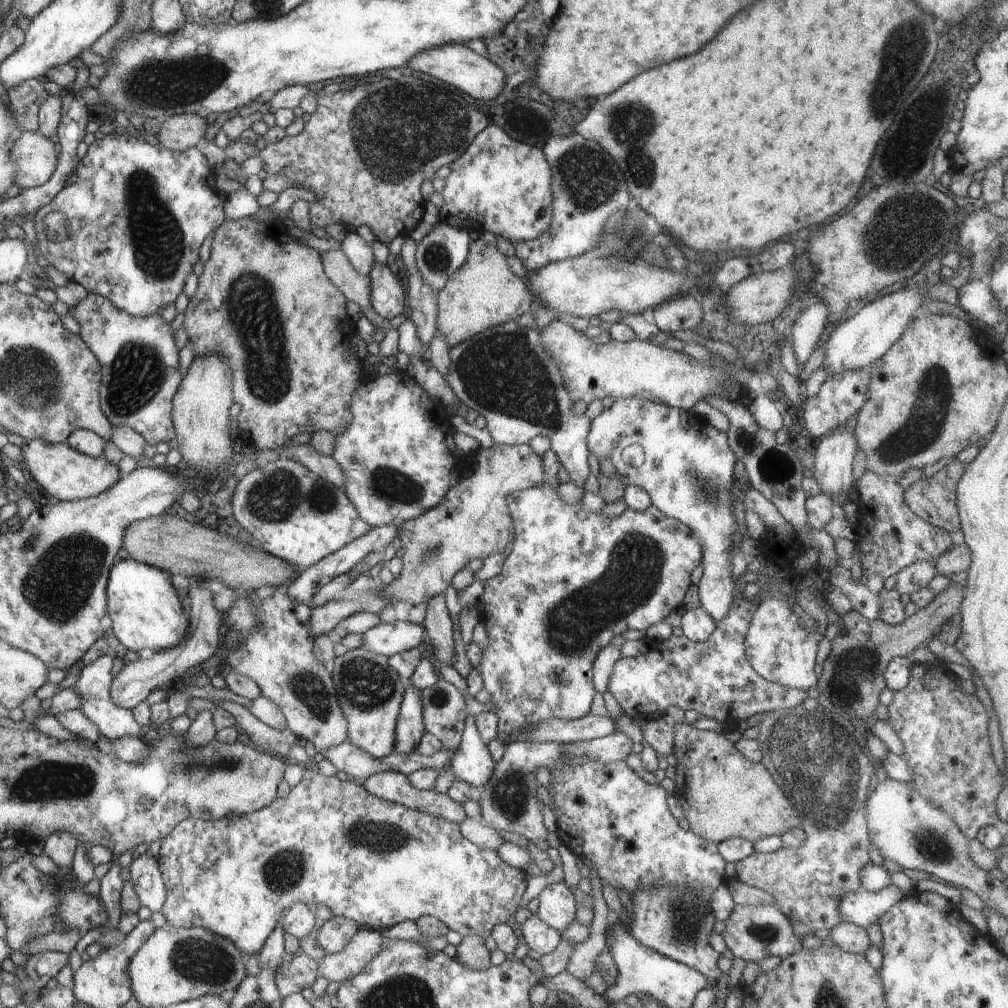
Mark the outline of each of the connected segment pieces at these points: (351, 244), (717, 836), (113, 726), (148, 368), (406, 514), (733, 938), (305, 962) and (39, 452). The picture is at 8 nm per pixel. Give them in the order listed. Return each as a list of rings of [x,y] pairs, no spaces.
[[[348,231],[340,244],[341,250],[344,251],[356,272],[361,276],[369,275],[377,259],[372,245],[355,231]]]
[[[687,722],[678,724],[674,727],[673,754],[678,764],[674,766],[676,776],[669,783],[671,793],[680,801],[684,817],[690,823],[690,831],[703,840],[718,845],[730,838],[739,837],[754,843],[773,835],[781,838],[790,828],[802,827],[802,813],[794,808],[789,798],[775,784],[765,765],[745,758],[724,734],[699,730]]]
[[[107,652],[104,656],[94,660],[92,664],[84,666],[78,680],[72,686],[76,690],[76,696],[82,698],[82,706],[80,706],[79,710],[98,727],[101,734],[106,738],[110,738],[111,742],[116,738],[122,738],[122,736],[136,736],[136,738],[147,741],[151,735],[150,729],[145,729],[140,725],[130,709],[122,708],[116,702],[112,702],[110,686],[112,686],[113,678],[110,668],[113,667],[113,660],[114,654]]]
[[[89,293],[86,300],[80,300],[76,306],[69,309],[68,315],[80,324],[78,335],[86,342],[86,346],[102,366],[100,408],[111,426],[128,426],[138,432],[150,445],[169,443],[174,438],[175,430],[170,410],[173,410],[173,397],[177,395],[178,386],[181,386],[180,380],[183,380],[182,370],[178,364],[178,346],[170,322],[162,319],[161,312],[148,318],[130,316],[130,313],[116,308],[100,294]]]
[[[407,371],[364,378],[350,400],[350,426],[336,435],[332,458],[344,472],[343,491],[362,521],[371,527],[403,524],[434,509],[451,488],[451,474],[457,464],[454,428],[446,408],[436,404]]]
[[[774,905],[735,906],[724,924],[726,924],[726,930],[722,937],[726,941],[726,947],[732,951],[736,959],[741,958],[747,963],[760,962],[766,956],[787,958],[797,952],[803,944],[803,940],[794,934],[791,920],[788,920],[778,908],[774,908]]]
[[[300,952],[288,961],[284,961],[276,974],[277,987],[283,997],[312,987],[319,978],[319,964],[315,958]]]
[[[44,440],[18,441],[24,462],[21,467],[32,479],[33,484],[42,490],[50,500],[72,501],[85,500],[109,491],[120,480],[119,466],[108,462],[104,456],[93,458],[85,453],[63,444],[44,442]]]

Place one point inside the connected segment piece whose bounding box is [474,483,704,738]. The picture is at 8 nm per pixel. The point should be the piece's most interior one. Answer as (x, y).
(575, 579)

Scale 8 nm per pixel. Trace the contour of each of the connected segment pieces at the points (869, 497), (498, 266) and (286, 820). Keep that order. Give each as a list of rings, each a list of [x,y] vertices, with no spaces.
[[[916,468],[904,472],[904,476],[880,476],[866,469],[858,480],[854,480],[853,488],[858,491],[858,502],[862,504],[860,520],[870,530],[855,541],[855,548],[860,552],[860,564],[868,577],[878,574],[880,578],[886,579],[914,562],[935,562],[954,546],[950,533],[916,516],[904,501],[906,490],[921,477],[922,470]]]
[[[482,236],[471,242],[466,263],[448,278],[437,294],[437,330],[444,334],[448,348],[456,348],[488,328],[515,321],[532,311],[532,292],[512,272],[507,257]]]
[[[307,765],[302,780],[295,787],[290,788],[286,797],[274,800],[273,804],[254,812],[253,815],[240,815],[235,822],[230,818],[219,820],[203,820],[190,818],[182,820],[173,832],[162,839],[162,848],[158,854],[158,866],[162,872],[162,879],[166,886],[166,902],[161,912],[166,917],[167,923],[178,928],[201,927],[209,929],[210,932],[232,940],[245,954],[256,955],[265,947],[266,940],[273,935],[274,928],[282,920],[283,914],[297,903],[315,907],[324,905],[329,908],[334,917],[344,917],[354,920],[361,931],[366,929],[372,931],[384,931],[396,924],[406,920],[416,921],[422,916],[432,916],[440,920],[449,930],[464,936],[480,936],[486,940],[492,935],[496,924],[507,923],[512,914],[520,907],[520,901],[526,891],[528,874],[504,864],[500,856],[494,850],[486,850],[476,846],[464,838],[460,833],[458,824],[436,818],[432,814],[425,814],[420,810],[408,809],[402,804],[395,804],[373,796],[364,788],[355,784],[352,779],[342,781],[336,775],[324,776],[320,772],[312,771]]]

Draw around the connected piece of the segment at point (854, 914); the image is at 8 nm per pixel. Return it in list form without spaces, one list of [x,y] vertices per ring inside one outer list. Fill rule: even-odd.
[[[890,884],[876,894],[861,888],[859,891],[846,894],[840,900],[840,915],[842,921],[850,922],[867,930],[867,927],[880,920],[880,916],[892,908],[906,895],[900,888]]]

